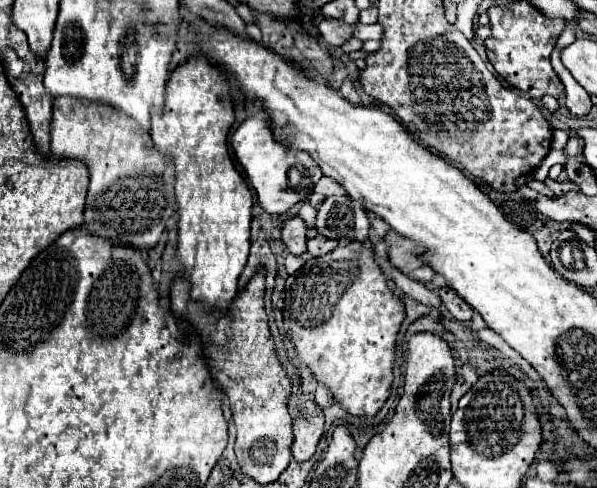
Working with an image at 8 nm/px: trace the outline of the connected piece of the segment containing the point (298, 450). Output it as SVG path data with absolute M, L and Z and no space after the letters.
M297 394L289 400L289 414L293 418L293 456L305 462L313 456L315 446L323 434L323 412L313 400L313 394Z

